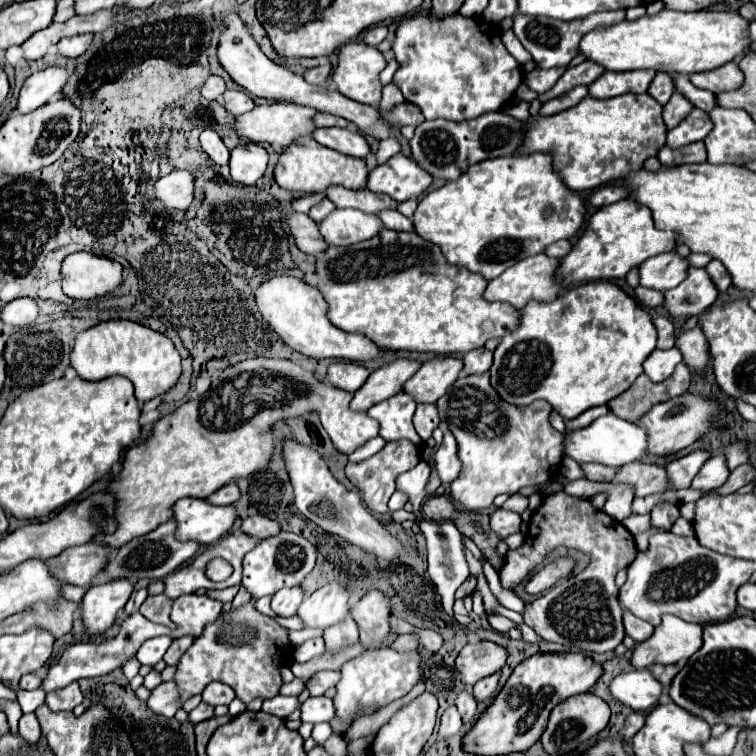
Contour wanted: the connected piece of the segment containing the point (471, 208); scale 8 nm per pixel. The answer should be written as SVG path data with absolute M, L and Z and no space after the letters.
M532 152L472 164L472 168L468 168L460 180L446 182L442 188L432 190L420 200L412 218L414 228L424 240L438 244L448 262L492 280L512 264L544 252L550 244L570 240L582 228L586 214L584 198L562 182L560 174L554 172L552 162L550 152Z

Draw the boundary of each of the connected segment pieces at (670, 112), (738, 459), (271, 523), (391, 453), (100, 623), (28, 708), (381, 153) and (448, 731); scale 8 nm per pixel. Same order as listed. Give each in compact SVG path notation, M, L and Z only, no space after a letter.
M674 92L670 102L664 106L664 124L670 130L670 128L678 126L692 110L694 110L694 104L686 96L682 96L680 92Z
M732 442L732 444L728 444L724 448L724 454L726 454L730 470L734 470L740 464L746 464L750 460L748 458L748 446L746 446L746 442Z
M262 514L250 516L242 524L242 532L248 532L250 536L258 536L260 540L264 540L264 538L276 536L280 532L280 522L268 518L268 516L262 516Z
M400 440L400 442L388 442L376 456L360 462L360 464L348 464L346 466L346 476L348 480L362 492L362 498L366 502L366 506L374 512L388 512L388 500L396 490L396 478L402 472L412 470L416 464L420 462L420 450L416 444L408 442L408 440Z
M108 580L94 584L82 598L82 622L90 638L102 636L114 622L118 610L122 610L132 594L134 586L128 580Z
M42 688L32 691L19 689L16 694L17 701L24 714L35 712L39 706L45 703L46 693Z
M390 136L390 138L386 138L386 140L380 140L380 148L378 148L378 152L376 152L376 158L378 158L378 164L384 164L384 162L388 162L394 154L398 154L400 152L400 142L394 138L394 136Z
M450 706L444 710L442 718L440 718L440 730L438 730L438 736L440 738L448 738L448 736L454 736L462 726L462 718L456 710L456 706Z

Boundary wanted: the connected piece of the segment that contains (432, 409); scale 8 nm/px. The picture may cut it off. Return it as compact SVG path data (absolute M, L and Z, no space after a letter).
M424 404L424 406L416 408L414 426L422 440L428 440L432 436L432 432L438 428L438 424L440 424L440 418L438 418L438 410L434 404Z

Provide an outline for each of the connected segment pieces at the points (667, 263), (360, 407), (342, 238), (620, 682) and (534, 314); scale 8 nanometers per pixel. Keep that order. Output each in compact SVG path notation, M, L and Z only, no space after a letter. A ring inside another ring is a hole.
M676 252L660 254L654 258L648 258L640 266L640 284L654 290L670 290L678 286L688 276L688 260L678 256Z
M394 360L382 368L378 368L376 372L370 374L368 384L364 384L364 388L360 388L360 392L354 394L350 408L356 412L366 412L370 406L402 392L404 382L420 368L420 362L414 360Z
M338 208L318 226L324 240L332 246L350 246L374 238L384 228L382 220L376 214L366 214L352 208L344 208L344 210Z
M632 670L610 682L612 696L632 710L650 710L658 702L662 690L664 686L648 670Z
M588 282L568 288L552 302L528 302L522 310L522 322L516 330L506 334L496 352L490 368L492 386L502 400L526 406L534 400L546 400L566 420L576 418L588 408L608 404L620 396L632 382L644 372L642 362L656 348L656 328L650 314L628 296L618 284L612 282Z

